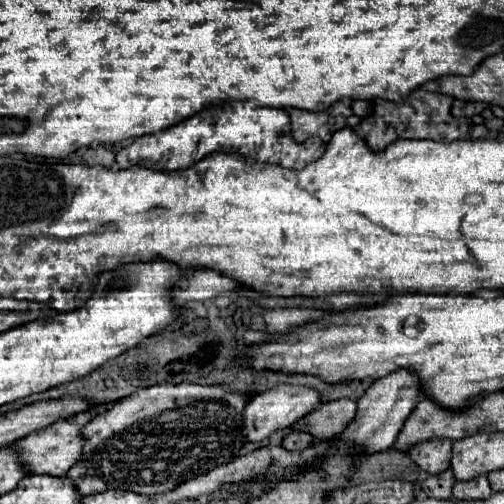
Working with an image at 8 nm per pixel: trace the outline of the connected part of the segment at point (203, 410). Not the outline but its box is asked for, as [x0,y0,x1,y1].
[67,383,249,497]

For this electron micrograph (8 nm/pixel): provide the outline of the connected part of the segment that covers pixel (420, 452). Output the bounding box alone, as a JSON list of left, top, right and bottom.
[409,439,451,473]

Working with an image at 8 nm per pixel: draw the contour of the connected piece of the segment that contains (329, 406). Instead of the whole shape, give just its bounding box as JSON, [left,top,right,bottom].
[293,399,357,439]

